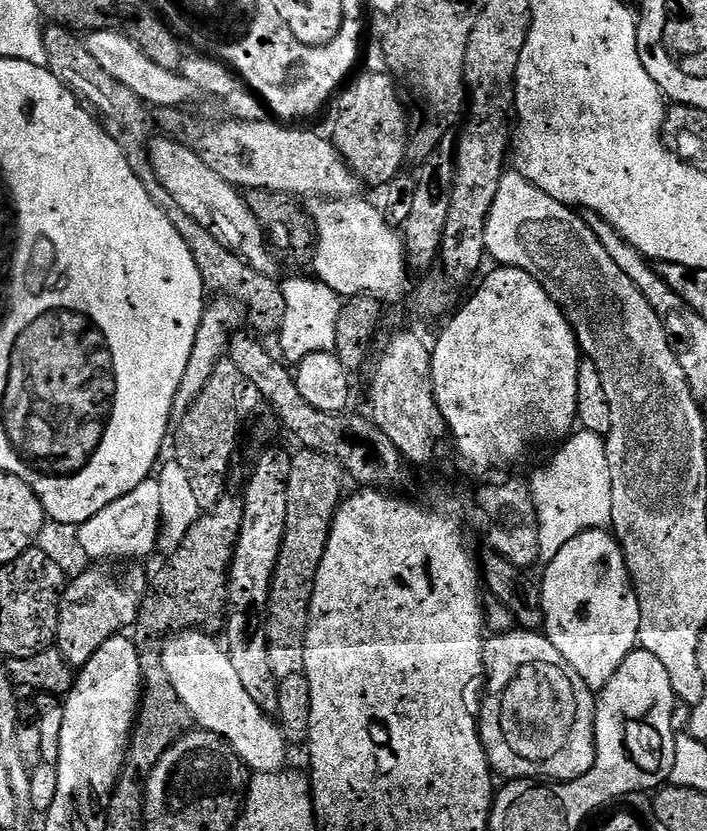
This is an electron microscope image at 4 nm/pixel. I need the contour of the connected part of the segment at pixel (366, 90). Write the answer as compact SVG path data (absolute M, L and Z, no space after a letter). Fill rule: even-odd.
M381 70L372 77L358 76L335 97L336 125L330 131L330 139L365 185L385 186L405 167L410 139L408 112L396 93L397 81L387 71Z

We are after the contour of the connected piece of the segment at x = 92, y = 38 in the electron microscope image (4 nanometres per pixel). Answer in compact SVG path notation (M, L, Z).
M115 27L101 28L89 31L86 36L90 55L98 62L98 66L102 66L102 70L106 70L106 74L110 74L110 78L118 78L122 86L130 86L130 90L134 90L134 94L138 94L138 98L153 109L178 108L187 105L187 100L197 98L195 86L180 72L162 70L158 62L150 62L150 58L146 58L146 54L132 41L127 31L116 31Z

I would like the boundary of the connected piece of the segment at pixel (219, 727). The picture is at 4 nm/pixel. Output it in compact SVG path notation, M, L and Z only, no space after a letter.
M185 630L163 641L160 664L166 670L168 686L203 731L221 737L238 754L245 768L253 773L279 772L290 751L279 723L264 712L238 679L238 670L230 663L227 651L212 641L203 630Z

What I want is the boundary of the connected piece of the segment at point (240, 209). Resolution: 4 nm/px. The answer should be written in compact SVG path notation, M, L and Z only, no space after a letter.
M153 139L148 146L148 161L158 182L166 186L166 191L174 198L174 202L178 202L178 206L182 206L182 210L186 210L186 214L190 214L190 218L198 222L198 226L214 234L214 238L218 238L218 242L222 242L226 250L233 252L238 259L245 260L251 268L258 270L263 276L277 275L277 257L265 237L258 218L254 218L241 189L226 182L226 178L214 174L214 170L210 170L206 162L202 162L202 158L193 148L181 144L179 140Z

